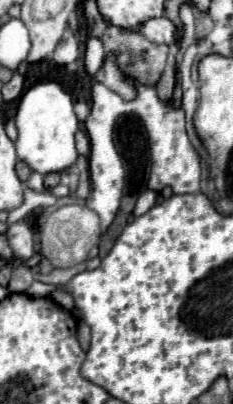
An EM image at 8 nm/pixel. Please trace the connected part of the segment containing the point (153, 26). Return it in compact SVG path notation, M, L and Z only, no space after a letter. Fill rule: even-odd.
M165 16L161 18L153 18L153 20L145 20L145 24L141 24L141 28L135 28L139 34L143 34L147 40L155 42L155 44L175 44L181 40L179 36L179 28Z

